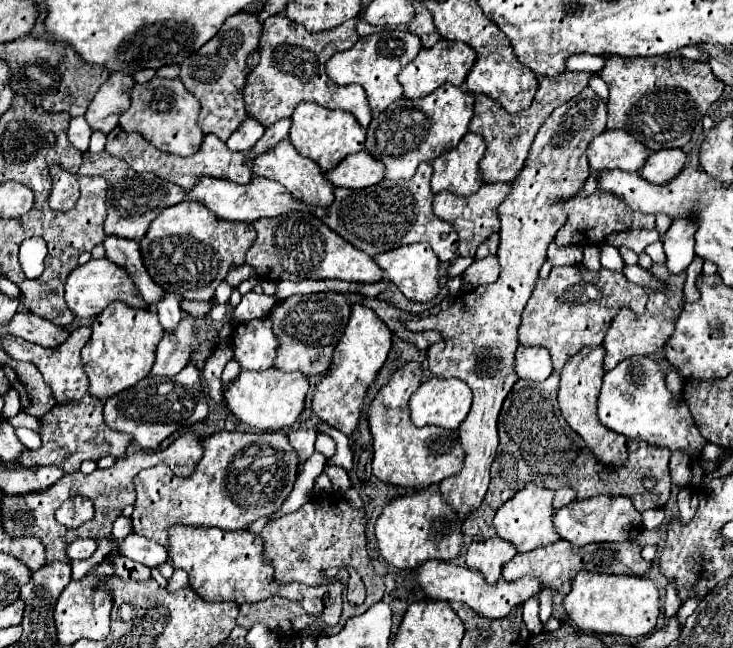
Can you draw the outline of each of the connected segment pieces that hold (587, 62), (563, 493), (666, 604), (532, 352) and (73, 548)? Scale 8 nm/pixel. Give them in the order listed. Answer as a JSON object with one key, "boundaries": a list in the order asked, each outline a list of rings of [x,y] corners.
{"boundaries":[[[[573,54],[565,60],[565,70],[585,70],[585,72],[599,72],[603,68],[601,56],[591,54]]],[[[559,488],[559,490],[555,490],[553,508],[557,510],[557,508],[561,508],[561,506],[567,506],[567,504],[573,502],[573,500],[575,500],[575,496],[573,496],[573,492],[569,492],[569,488]]],[[[669,580],[667,582],[667,588],[665,588],[665,600],[663,600],[663,612],[665,612],[665,616],[667,618],[669,616],[675,616],[677,610],[679,610],[679,606],[681,606],[681,598],[677,594],[675,584]]],[[[519,346],[517,354],[515,354],[515,372],[519,378],[523,380],[545,380],[551,376],[553,366],[551,366],[551,358],[547,348],[525,348]]],[[[77,540],[69,546],[69,558],[71,560],[85,560],[89,556],[93,556],[97,550],[97,540]]]]}

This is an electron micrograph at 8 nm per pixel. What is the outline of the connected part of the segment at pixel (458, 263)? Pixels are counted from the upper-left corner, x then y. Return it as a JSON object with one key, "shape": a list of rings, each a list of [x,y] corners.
{"shape":[[[455,258],[449,266],[447,266],[447,276],[449,278],[455,278],[455,276],[459,276],[469,264],[473,264],[473,258]]]}

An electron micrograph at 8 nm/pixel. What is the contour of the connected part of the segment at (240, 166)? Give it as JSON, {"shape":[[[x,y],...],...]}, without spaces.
{"shape":[[[117,126],[113,132],[107,134],[107,148],[105,150],[109,154],[125,160],[135,172],[153,172],[157,178],[171,180],[177,186],[181,186],[183,190],[189,190],[197,182],[199,176],[227,178],[227,180],[237,182],[237,184],[247,184],[251,180],[251,176],[253,176],[245,156],[239,154],[239,152],[229,152],[225,142],[221,142],[213,134],[205,136],[205,140],[203,140],[197,154],[183,158],[183,156],[175,156],[175,154],[169,154],[169,152],[161,152],[161,150],[153,148],[153,144],[149,144],[141,134],[129,134],[129,132],[125,132],[123,128]]]}

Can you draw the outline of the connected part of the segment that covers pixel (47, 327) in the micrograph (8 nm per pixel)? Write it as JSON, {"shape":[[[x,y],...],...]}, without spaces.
{"shape":[[[17,312],[15,318],[5,326],[7,334],[15,334],[23,340],[41,344],[43,348],[57,348],[63,344],[69,336],[69,332],[41,316],[35,316],[31,312]]]}

